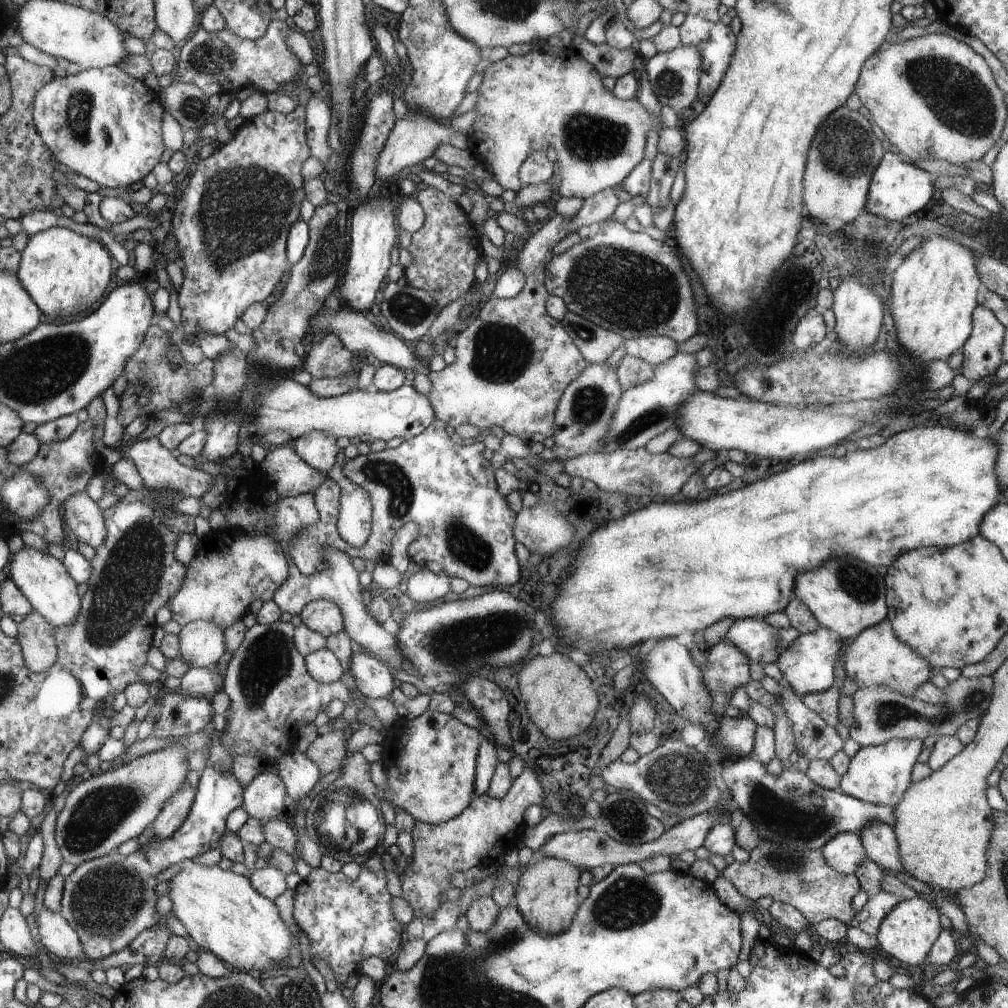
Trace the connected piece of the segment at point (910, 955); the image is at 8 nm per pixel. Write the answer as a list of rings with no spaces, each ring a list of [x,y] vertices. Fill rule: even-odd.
[[[915,896],[908,900],[901,899],[900,904],[886,915],[878,927],[876,940],[878,940],[879,948],[884,950],[888,956],[904,964],[920,967],[928,962],[928,954],[940,936],[940,928],[942,928],[940,912],[924,898]]]

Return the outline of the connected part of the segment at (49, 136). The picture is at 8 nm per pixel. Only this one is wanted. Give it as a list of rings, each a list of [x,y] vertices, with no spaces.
[[[117,66],[83,69],[78,74],[54,77],[40,88],[34,102],[34,121],[51,149],[53,158],[75,172],[88,176],[104,187],[130,187],[134,182],[148,176],[160,162],[164,152],[162,140],[162,104],[146,82],[136,80]]]

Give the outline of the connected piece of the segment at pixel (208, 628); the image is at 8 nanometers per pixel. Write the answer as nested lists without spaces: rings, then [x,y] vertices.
[[[192,621],[178,634],[179,655],[190,667],[210,668],[224,656],[224,631],[212,622]]]

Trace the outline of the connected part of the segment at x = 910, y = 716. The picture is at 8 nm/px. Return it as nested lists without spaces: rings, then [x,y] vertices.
[[[959,676],[958,679],[949,681],[944,688],[944,702],[938,706],[938,704],[928,704],[913,696],[898,694],[884,686],[859,688],[852,694],[854,724],[849,727],[849,738],[856,740],[861,747],[864,747],[886,744],[894,738],[900,740],[918,738],[923,741],[932,735],[954,736],[964,722],[972,719],[979,721],[987,712],[992,691],[993,678],[991,676],[980,678]]]

